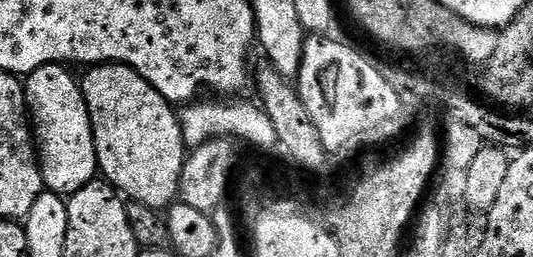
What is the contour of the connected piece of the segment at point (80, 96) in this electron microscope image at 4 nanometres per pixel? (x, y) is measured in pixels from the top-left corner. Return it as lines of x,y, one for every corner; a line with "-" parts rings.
51,62
27,75
24,99
28,102
30,125
40,160
45,187
51,193
70,196
97,177
96,145
86,108
84,92
78,78
67,65

